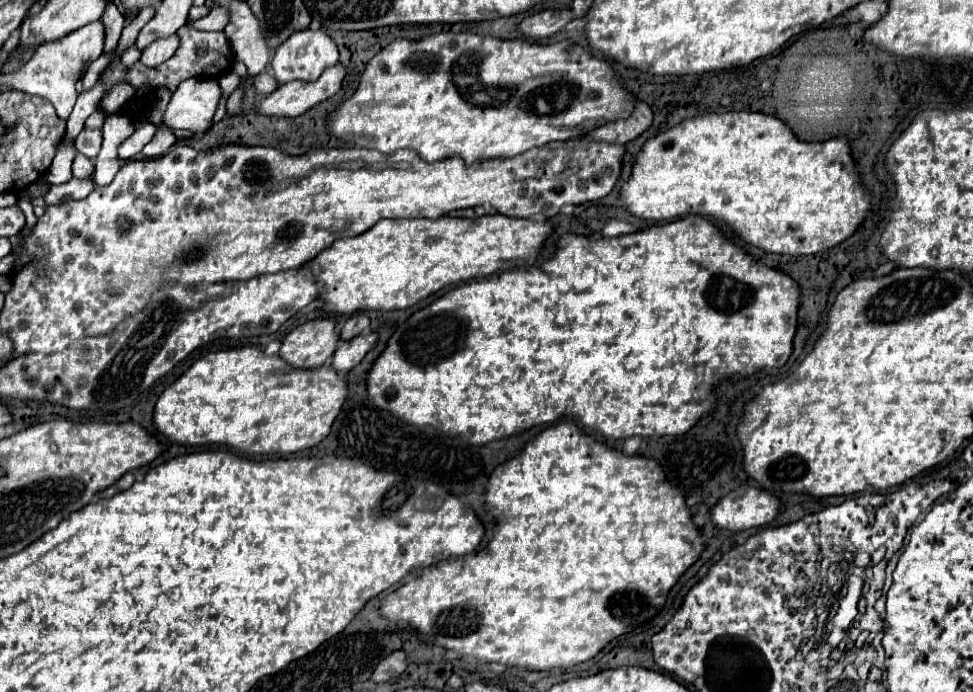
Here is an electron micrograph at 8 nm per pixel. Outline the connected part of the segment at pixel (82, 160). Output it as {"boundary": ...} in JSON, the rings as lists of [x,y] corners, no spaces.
{"boundary":[[[77,154],[73,162],[73,176],[77,178],[87,178],[93,174],[93,162],[91,158],[85,158],[85,154]]]}

